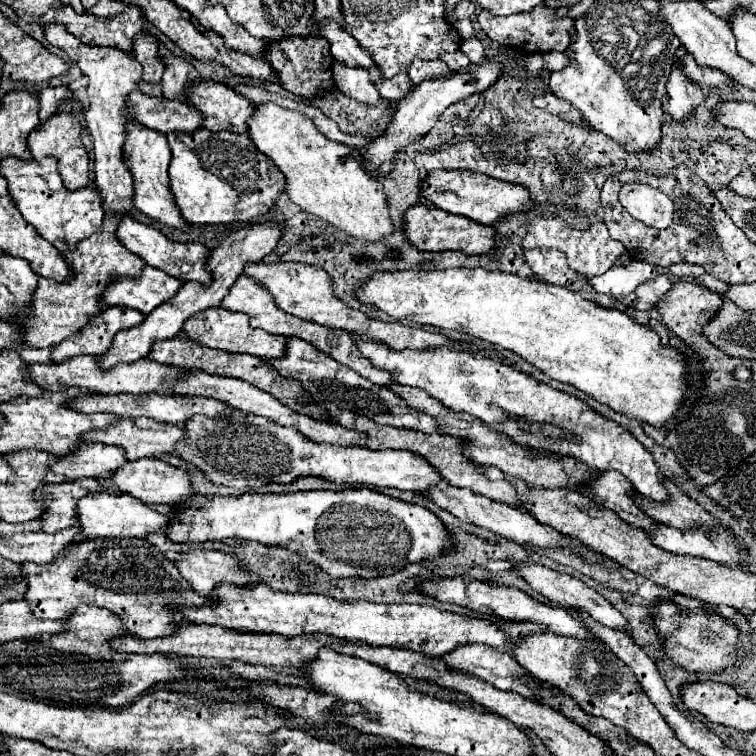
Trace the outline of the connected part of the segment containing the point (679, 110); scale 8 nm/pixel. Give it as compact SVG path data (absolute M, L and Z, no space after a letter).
M679 66L673 68L667 82L667 94L663 98L663 112L667 112L675 122L687 122L703 100L705 94L701 88L695 88L695 84L683 76Z

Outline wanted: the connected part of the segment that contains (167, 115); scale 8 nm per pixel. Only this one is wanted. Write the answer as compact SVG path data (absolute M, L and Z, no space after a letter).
M133 92L129 96L129 108L135 114L139 124L159 130L163 134L169 132L197 132L201 128L203 118L199 112L183 102L165 100L165 98L151 98L143 92Z

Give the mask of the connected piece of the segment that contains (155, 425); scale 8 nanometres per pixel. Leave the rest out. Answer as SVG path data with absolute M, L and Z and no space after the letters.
M123 418L113 426L99 432L89 432L83 438L87 442L93 440L101 444L117 444L125 448L127 460L137 460L159 454L175 454L175 448L183 436L185 430L173 424L151 418Z

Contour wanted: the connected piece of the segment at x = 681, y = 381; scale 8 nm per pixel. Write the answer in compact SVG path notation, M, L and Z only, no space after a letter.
M451 268L433 272L375 272L359 290L359 300L371 304L395 320L409 320L417 324L429 324L435 328L457 330L473 338L487 340L495 346L511 350L523 356L529 364L537 366L549 378L575 386L577 390L593 396L595 400L611 406L615 412L647 422L655 428L667 428L667 422L675 418L687 396L689 372L687 358L671 348L663 346L655 330L635 322L619 310L601 308L581 294L567 288L545 284L539 280L519 278L517 274L487 272L483 268Z

